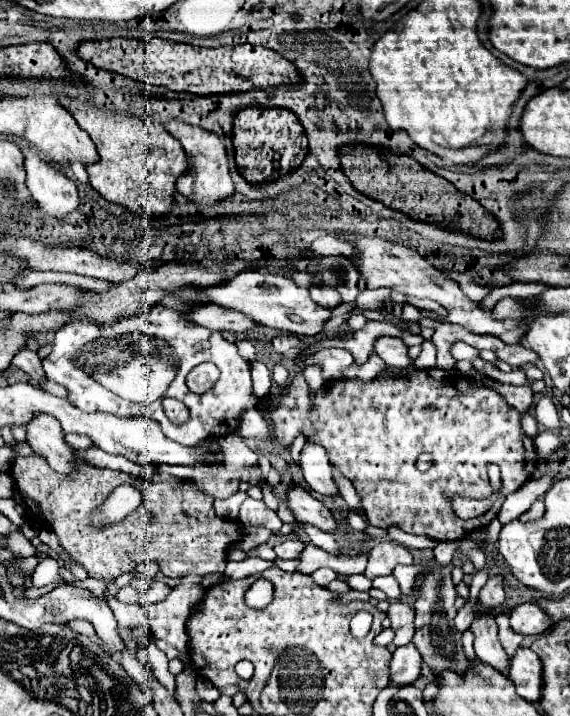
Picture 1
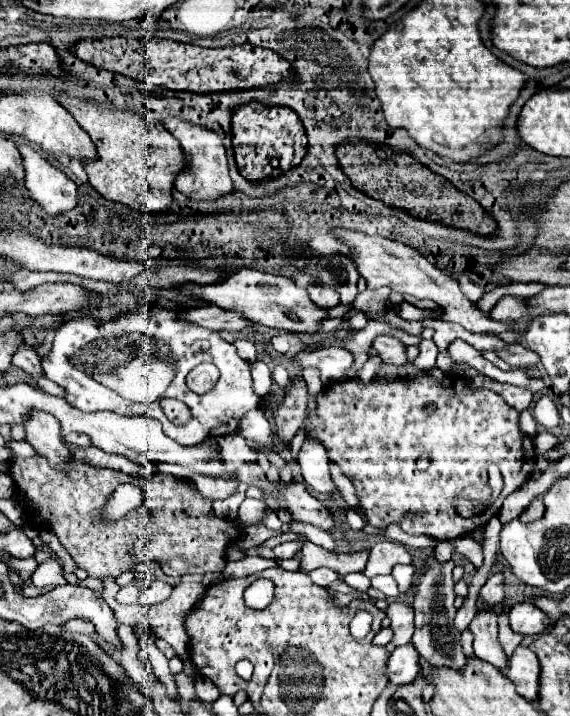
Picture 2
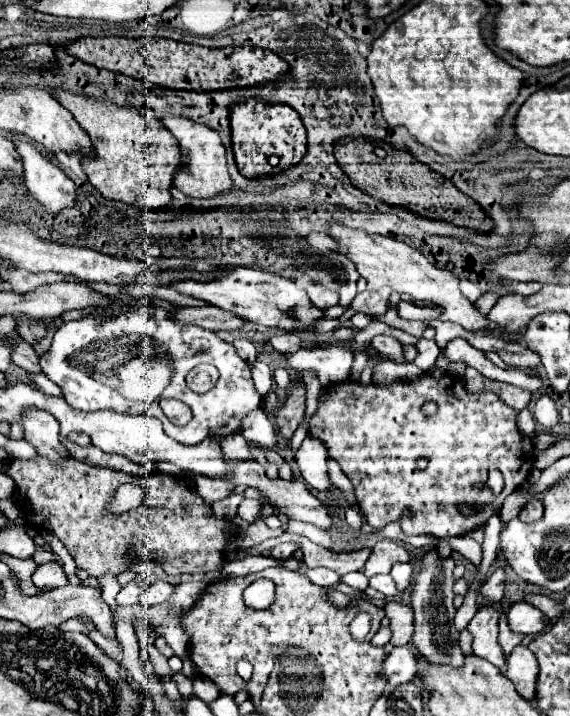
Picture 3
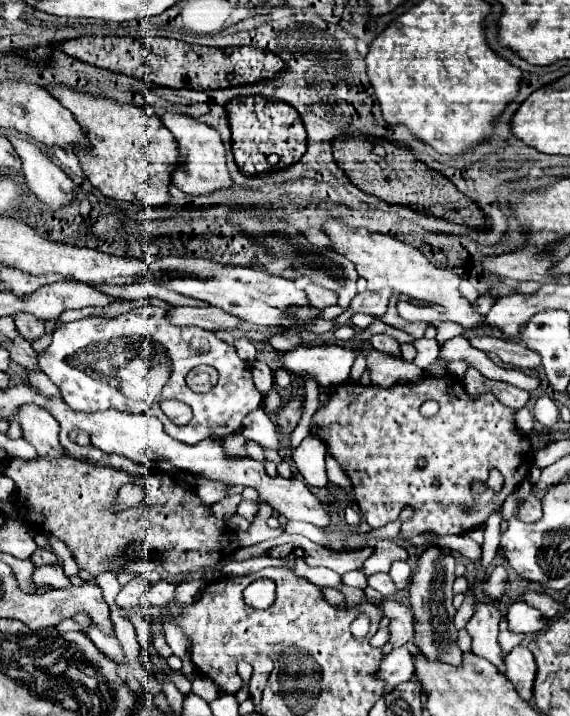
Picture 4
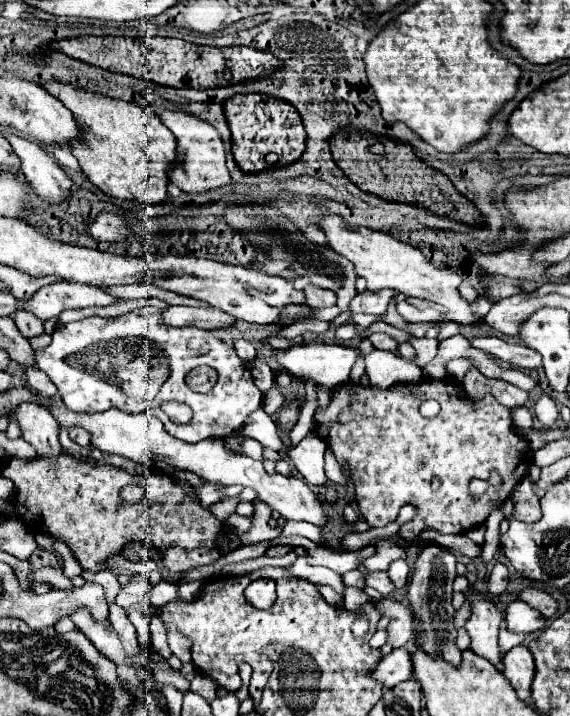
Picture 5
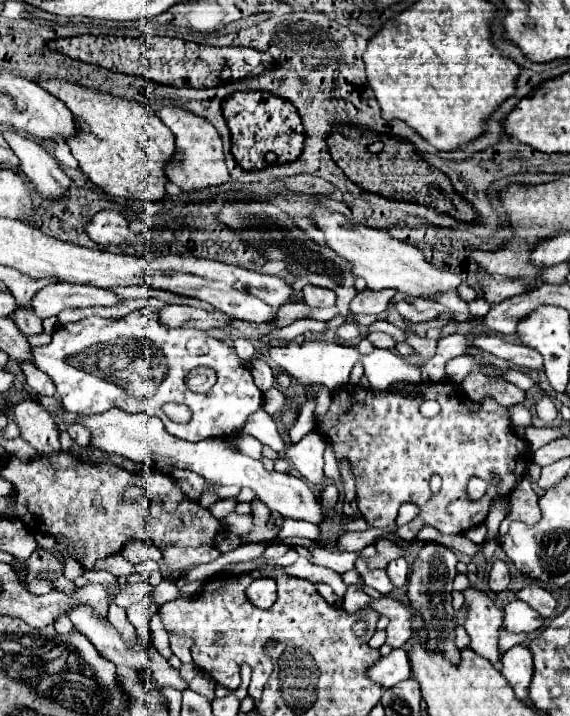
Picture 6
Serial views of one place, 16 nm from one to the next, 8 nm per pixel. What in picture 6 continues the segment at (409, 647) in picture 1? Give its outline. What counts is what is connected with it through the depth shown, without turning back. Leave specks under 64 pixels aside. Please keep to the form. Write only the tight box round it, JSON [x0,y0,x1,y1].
[368,648,412,688]

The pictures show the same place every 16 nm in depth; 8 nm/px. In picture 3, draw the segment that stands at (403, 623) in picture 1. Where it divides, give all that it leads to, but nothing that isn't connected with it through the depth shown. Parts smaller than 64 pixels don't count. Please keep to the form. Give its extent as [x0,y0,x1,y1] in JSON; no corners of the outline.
[384,602,412,646]

